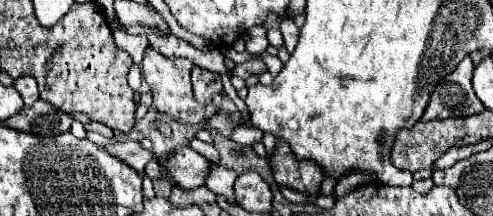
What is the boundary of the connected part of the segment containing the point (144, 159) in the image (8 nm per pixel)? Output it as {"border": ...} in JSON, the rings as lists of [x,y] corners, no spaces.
{"border":[[[119,140],[119,142],[113,142],[113,144],[105,144],[103,146],[111,156],[119,158],[121,162],[125,162],[127,166],[131,166],[139,176],[145,176],[143,168],[149,160],[153,160],[153,152],[141,148],[139,142],[133,142],[133,140]]]}

